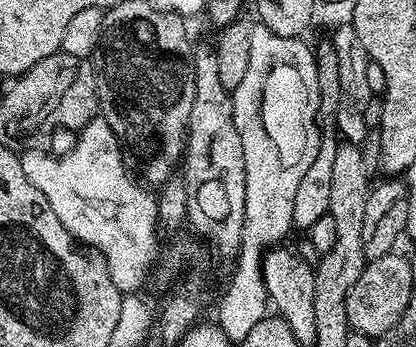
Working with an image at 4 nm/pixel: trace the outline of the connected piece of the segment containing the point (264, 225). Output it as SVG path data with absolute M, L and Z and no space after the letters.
M261 23L253 31L253 43L249 50L249 71L245 79L233 90L231 102L237 135L241 135L241 151L245 155L245 219L243 242L239 248L238 264L258 266L268 249L278 246L287 237L295 221L295 200L307 172L319 157L321 134L319 131L319 88L317 67L312 46L297 37L273 35Z

